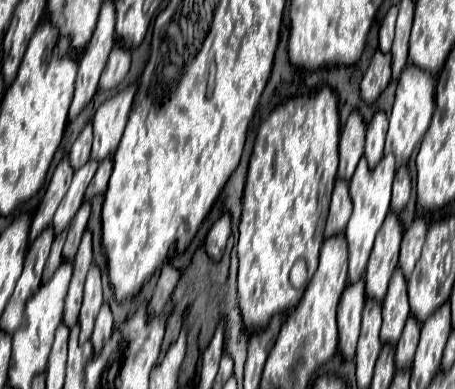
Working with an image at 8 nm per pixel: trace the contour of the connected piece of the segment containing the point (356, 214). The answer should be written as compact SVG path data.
M387 155L379 161L379 165L373 171L367 167L367 161L361 159L361 165L357 165L357 173L349 183L349 193L353 199L353 215L345 231L345 237L349 243L349 283L357 283L365 273L375 235L381 229L385 215L389 213L393 177L395 177L395 157Z

